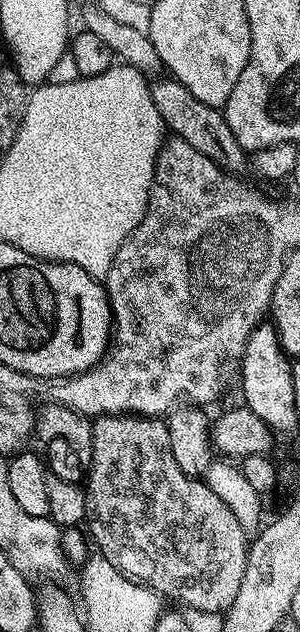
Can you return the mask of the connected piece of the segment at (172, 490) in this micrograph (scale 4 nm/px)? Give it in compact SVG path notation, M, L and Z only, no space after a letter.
M102 415L92 422L93 426L93 461L87 467L89 482L84 482L85 490L85 512L87 514L88 536L95 546L96 552L115 567L127 579L131 579L137 585L143 585L146 589L153 589L161 594L162 598L174 597L177 601L182 601L187 605L188 610L199 613L219 613L224 614L235 601L239 592L239 585L243 580L244 568L247 567L250 538L245 538L246 526L235 519L235 511L215 495L211 486L205 484L204 480L196 477L183 475L179 471L179 463L175 463L175 455L171 451L171 435L168 424L164 420L155 417L138 417L136 415Z

